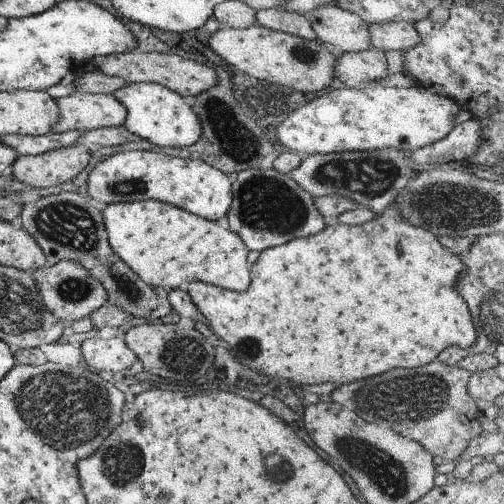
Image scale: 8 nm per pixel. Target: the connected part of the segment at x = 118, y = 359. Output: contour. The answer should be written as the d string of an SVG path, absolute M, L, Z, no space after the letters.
M123 335L110 339L86 339L81 344L81 353L86 364L104 376L126 370L139 359L126 346Z

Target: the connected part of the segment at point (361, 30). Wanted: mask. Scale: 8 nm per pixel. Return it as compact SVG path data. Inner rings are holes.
M322 5L308 13L318 40L339 54L359 53L372 47L369 24L356 13L336 5Z

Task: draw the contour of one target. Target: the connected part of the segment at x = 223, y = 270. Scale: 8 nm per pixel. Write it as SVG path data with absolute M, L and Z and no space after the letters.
M155 200L129 203L110 203L102 211L109 245L146 284L162 287L167 291L187 290L188 284L202 281L223 289L242 292L250 284L251 264L243 240L231 231L225 222L209 221L184 209Z

